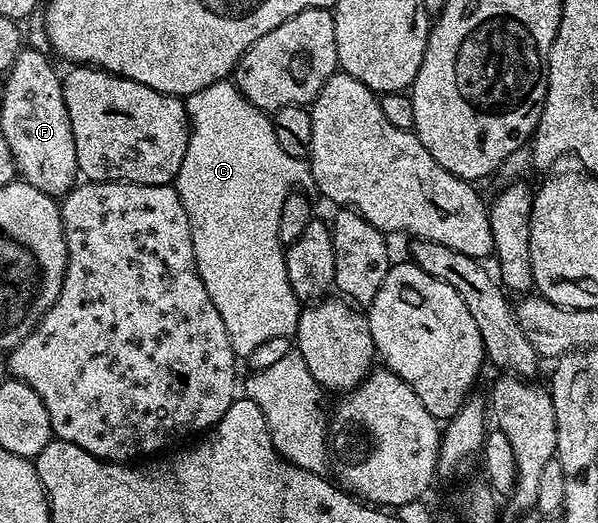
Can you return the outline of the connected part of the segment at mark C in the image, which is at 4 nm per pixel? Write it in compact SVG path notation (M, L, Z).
M220 79L207 85L207 89L199 89L199 93L184 96L184 101L185 111L189 114L189 140L187 141L187 153L183 157L183 165L179 165L175 186L183 201L183 209L187 209L195 265L203 281L203 289L207 289L207 297L211 297L215 309L219 309L219 317L223 317L223 325L227 325L227 337L231 341L234 355L248 357L255 349L259 349L259 345L263 345L263 341L271 341L271 337L293 337L297 334L297 322L301 316L302 304L293 295L291 281L287 281L285 247L279 237L279 213L283 213L285 198L294 190L293 178L296 177L297 170L303 167L303 163L302 160L287 157L287 153L283 153L275 137L272 118L266 112L259 110L251 101L247 101L247 97L243 97L236 83L229 79Z

